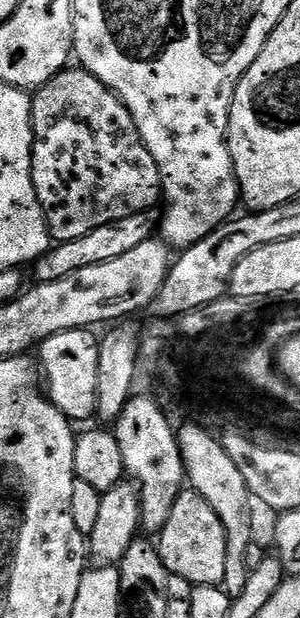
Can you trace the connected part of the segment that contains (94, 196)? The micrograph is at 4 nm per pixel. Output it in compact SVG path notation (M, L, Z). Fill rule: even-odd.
M67 67L43 88L36 90L31 100L33 186L45 216L45 226L49 228L54 242L83 239L83 235L87 235L87 231L95 231L95 227L152 210L153 204L162 200L161 172L135 127L131 111L127 111L121 98L115 96L95 75L80 67Z

